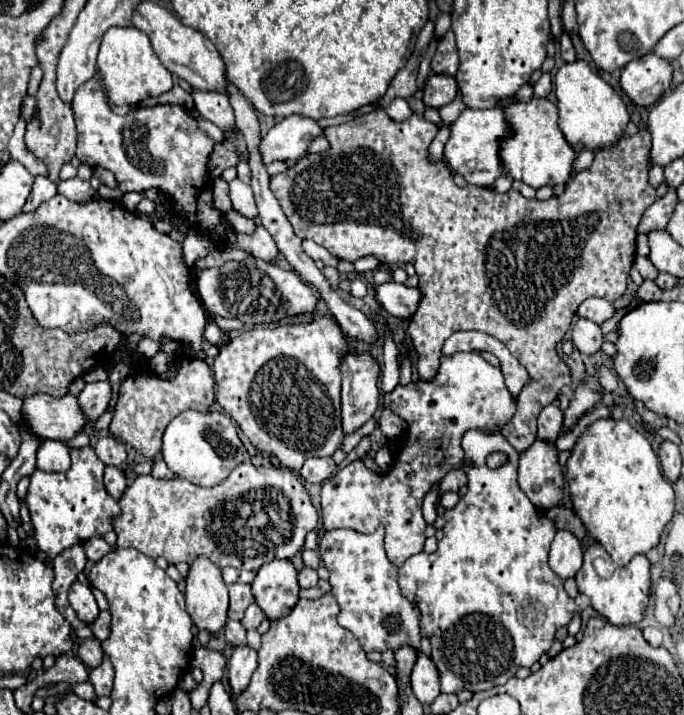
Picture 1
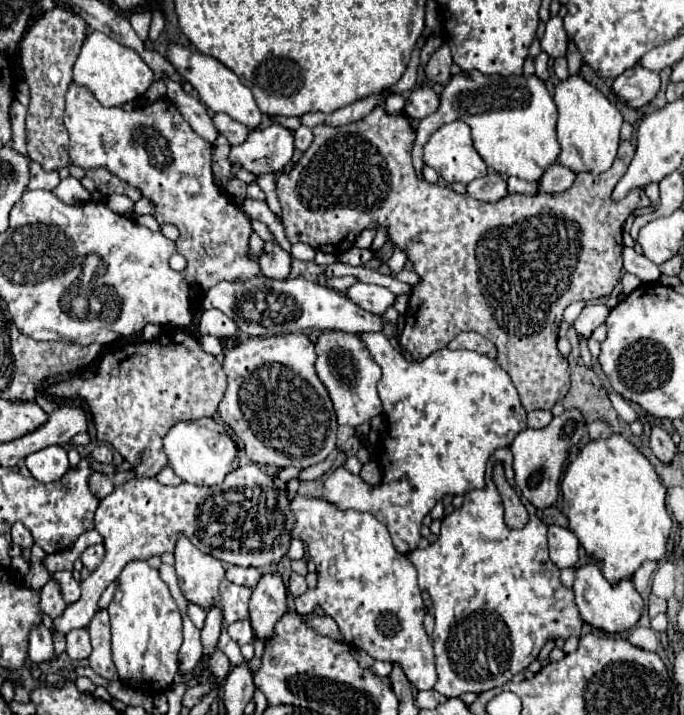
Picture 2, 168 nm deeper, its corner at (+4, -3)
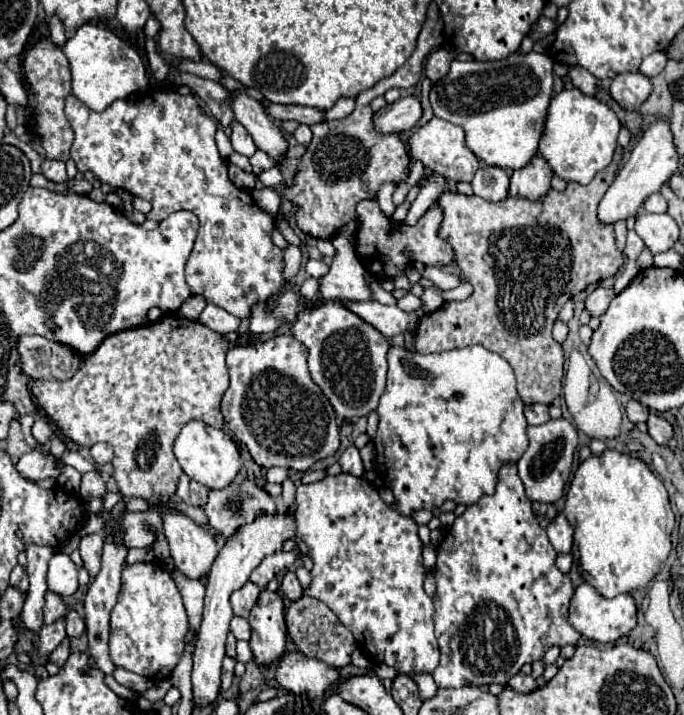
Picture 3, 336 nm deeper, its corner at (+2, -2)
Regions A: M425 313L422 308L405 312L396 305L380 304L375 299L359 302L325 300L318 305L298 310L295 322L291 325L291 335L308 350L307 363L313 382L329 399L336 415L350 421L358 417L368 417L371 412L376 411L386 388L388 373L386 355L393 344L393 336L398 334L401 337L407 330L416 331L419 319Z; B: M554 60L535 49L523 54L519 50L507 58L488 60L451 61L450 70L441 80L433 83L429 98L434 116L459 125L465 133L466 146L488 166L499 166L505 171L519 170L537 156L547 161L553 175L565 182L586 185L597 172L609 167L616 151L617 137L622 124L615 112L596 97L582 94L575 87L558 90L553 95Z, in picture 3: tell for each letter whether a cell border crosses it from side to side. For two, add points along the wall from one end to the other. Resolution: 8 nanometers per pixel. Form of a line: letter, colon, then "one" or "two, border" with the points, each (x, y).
A: two, border (345, 301), (344, 303), (354, 313), (376, 327), (391, 340)
B: two, border (553, 95), (543, 116), (542, 133), (538, 139), (536, 150), (538, 155)

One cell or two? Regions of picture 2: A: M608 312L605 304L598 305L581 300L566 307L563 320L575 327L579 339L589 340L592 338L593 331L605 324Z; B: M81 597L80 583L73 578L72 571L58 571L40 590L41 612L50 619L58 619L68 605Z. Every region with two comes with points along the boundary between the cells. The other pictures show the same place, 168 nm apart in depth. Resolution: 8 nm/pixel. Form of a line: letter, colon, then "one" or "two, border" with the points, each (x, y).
A: two, border (588, 302), (574, 319), (572, 325)
B: two, border (51, 578), (58, 583), (62, 599), (67, 605)

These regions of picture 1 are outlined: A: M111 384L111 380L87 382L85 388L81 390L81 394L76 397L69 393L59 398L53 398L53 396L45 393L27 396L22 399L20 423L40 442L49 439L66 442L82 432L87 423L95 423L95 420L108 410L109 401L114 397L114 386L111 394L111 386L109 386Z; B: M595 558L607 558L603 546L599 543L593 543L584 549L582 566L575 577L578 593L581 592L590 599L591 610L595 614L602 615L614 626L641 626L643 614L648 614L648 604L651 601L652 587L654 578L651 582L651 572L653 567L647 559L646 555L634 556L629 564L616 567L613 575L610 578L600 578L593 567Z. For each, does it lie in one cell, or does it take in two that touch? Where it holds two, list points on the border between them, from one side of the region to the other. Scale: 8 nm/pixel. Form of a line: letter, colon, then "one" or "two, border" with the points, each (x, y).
A: two, border (76, 397), (80, 411), (88, 422)
B: one

